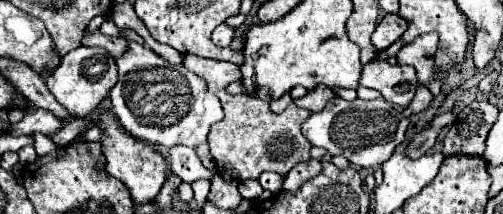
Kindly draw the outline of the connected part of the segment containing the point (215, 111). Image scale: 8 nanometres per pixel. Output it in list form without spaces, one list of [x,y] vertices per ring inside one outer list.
[[[128,40],[128,50],[116,60],[116,64],[120,78],[118,84],[110,90],[110,98],[112,112],[118,116],[120,124],[132,136],[164,150],[178,144],[196,146],[202,164],[208,170],[216,170],[206,144],[206,136],[212,122],[224,118],[224,110],[218,96],[208,90],[204,78],[196,76],[184,66],[170,64],[168,60],[134,40]]]

